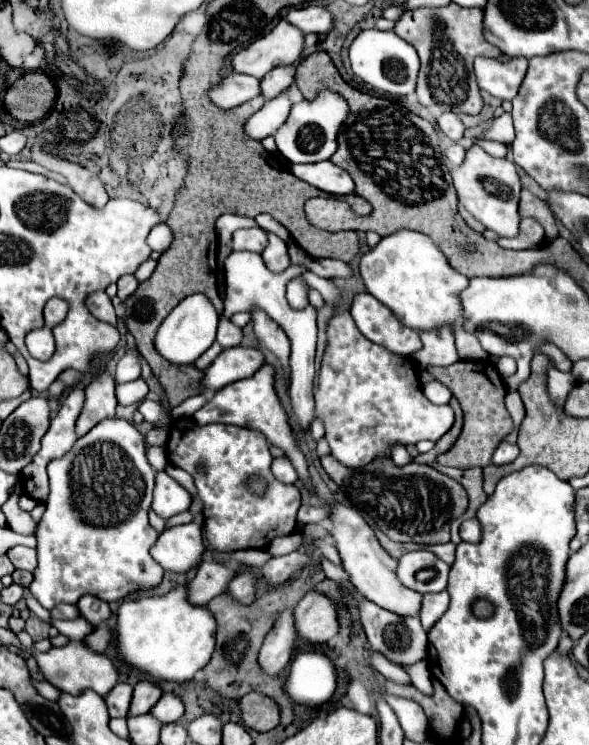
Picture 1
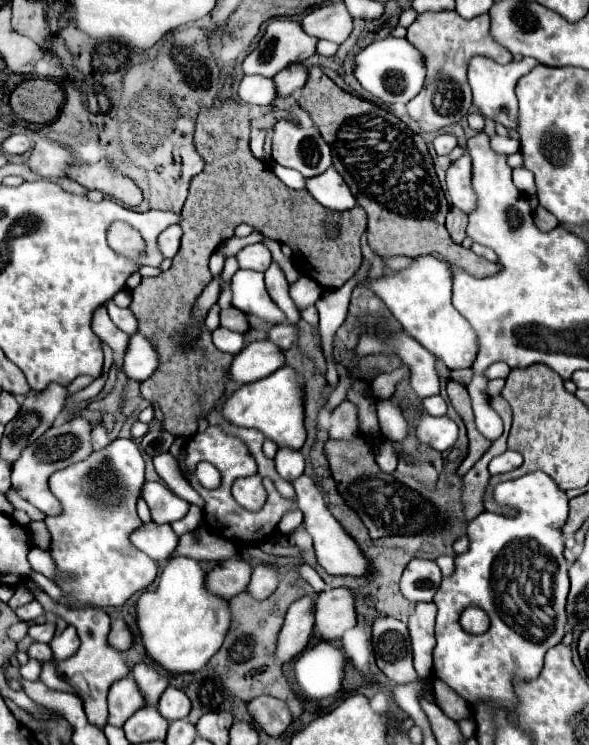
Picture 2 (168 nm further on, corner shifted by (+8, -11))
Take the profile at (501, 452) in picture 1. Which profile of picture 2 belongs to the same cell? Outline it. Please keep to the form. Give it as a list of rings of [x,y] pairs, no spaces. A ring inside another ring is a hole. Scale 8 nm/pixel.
[[[507,450],[505,454],[493,458],[489,462],[489,474],[501,474],[501,472],[509,472],[509,470],[515,470],[523,464],[523,456],[517,454],[517,452],[511,452]]]

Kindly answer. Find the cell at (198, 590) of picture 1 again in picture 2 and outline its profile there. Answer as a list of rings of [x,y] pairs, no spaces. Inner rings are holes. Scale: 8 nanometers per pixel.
[[[225,560],[217,564],[209,576],[207,576],[207,586],[213,594],[223,596],[223,598],[233,598],[241,592],[245,592],[249,580],[251,580],[251,564],[245,560]]]

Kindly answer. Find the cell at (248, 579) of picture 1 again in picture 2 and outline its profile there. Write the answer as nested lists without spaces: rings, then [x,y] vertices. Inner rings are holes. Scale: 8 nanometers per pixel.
[[[257,564],[249,582],[247,592],[265,600],[267,596],[271,596],[275,592],[275,588],[279,586],[279,568],[271,566],[271,564]]]

